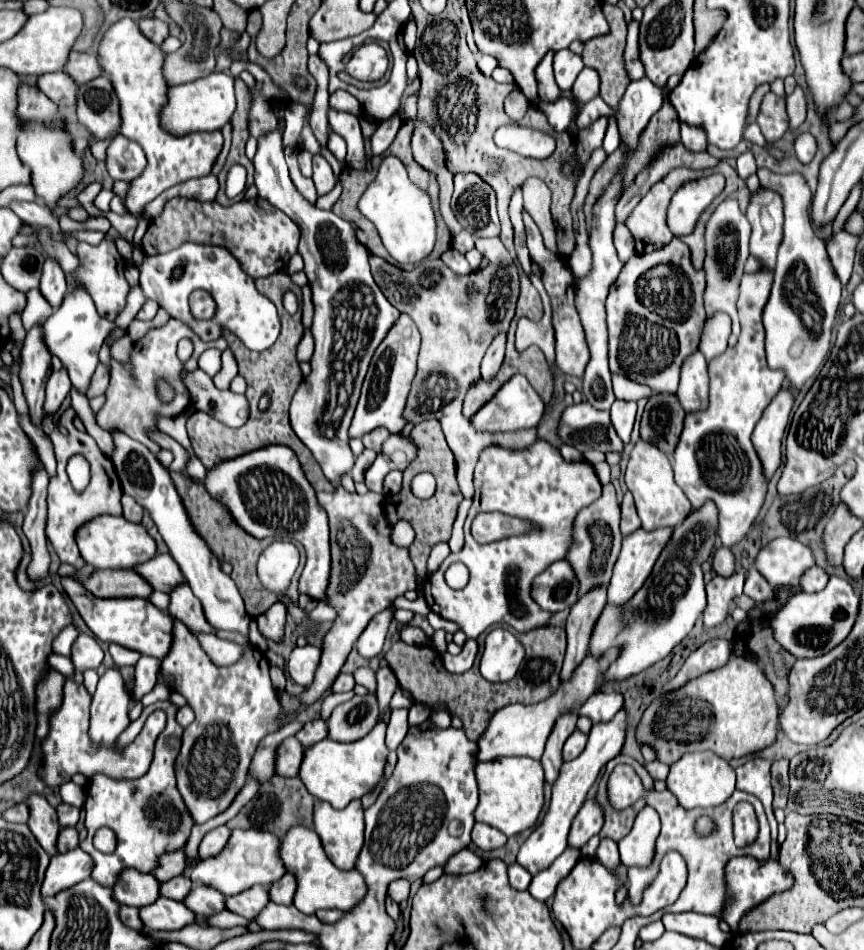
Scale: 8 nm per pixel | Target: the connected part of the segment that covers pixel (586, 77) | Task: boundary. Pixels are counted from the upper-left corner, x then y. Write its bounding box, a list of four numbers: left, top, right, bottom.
[572,68,600,102]

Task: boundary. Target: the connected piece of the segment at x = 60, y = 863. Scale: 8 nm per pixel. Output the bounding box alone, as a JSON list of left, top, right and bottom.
[40,848,92,898]

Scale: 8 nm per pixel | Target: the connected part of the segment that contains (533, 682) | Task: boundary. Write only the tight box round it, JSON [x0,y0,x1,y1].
[386,626,566,742]

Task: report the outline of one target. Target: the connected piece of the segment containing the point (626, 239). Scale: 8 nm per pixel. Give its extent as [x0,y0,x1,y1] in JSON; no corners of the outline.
[614,224,636,262]

